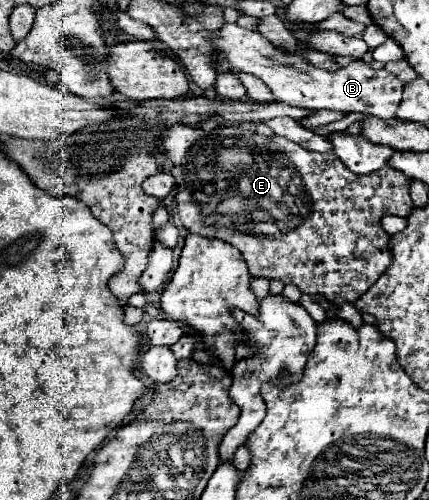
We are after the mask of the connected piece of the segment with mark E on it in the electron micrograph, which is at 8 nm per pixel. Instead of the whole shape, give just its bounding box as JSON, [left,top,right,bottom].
[157,125,413,305]

